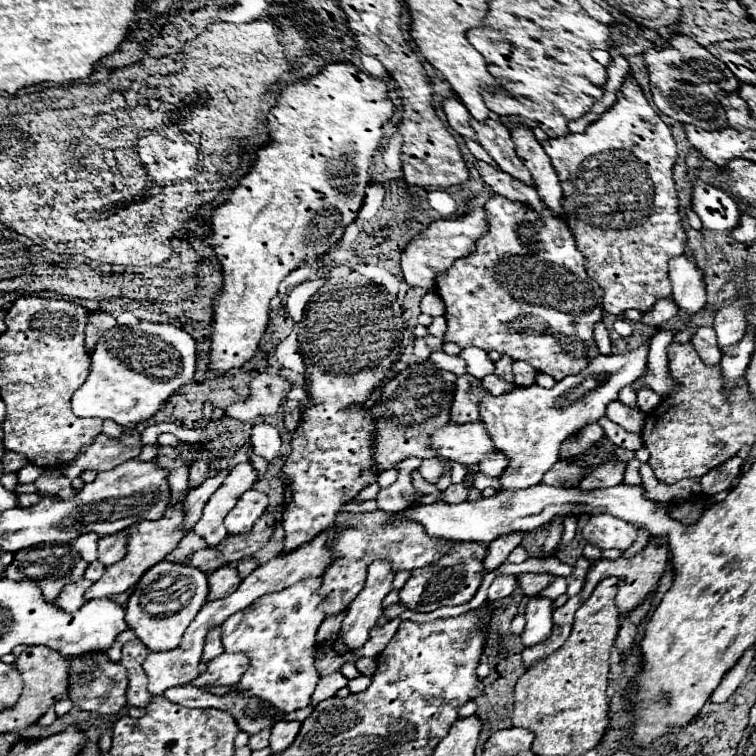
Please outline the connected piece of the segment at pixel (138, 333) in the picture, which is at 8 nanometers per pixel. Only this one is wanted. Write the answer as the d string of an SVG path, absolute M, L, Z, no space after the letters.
M140 322L136 326L114 326L98 340L92 352L88 380L74 392L72 410L76 416L110 418L128 428L152 418L162 404L196 372L196 342L172 324Z

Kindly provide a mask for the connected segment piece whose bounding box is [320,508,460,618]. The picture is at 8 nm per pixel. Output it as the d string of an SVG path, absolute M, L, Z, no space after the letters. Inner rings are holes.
M380 508L364 514L338 512L332 530L334 534L328 540L328 548L334 560L320 576L322 580L320 592L324 596L322 612L326 612L326 618L336 616L350 606L350 602L362 590L366 580L366 570L374 560L390 562L392 572L396 574L400 570L416 570L426 564L438 562L454 544L460 544L454 540L426 536L426 530L422 528L422 524L408 520L406 512L384 512Z

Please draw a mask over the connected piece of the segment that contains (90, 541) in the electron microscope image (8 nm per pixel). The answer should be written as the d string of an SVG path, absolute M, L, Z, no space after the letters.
M94 532L82 534L82 536L78 536L78 540L72 540L72 548L76 548L86 562L92 562L92 560L96 560L98 538L100 538L100 536L94 534Z

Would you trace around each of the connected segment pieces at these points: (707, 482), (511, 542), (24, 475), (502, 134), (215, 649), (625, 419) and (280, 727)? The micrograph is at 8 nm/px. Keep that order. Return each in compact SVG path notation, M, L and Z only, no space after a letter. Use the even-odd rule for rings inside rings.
M734 456L730 460L726 460L724 464L712 468L708 474L704 474L700 478L700 486L704 494L720 494L724 490L730 490L734 486L734 480L738 478L738 472L742 470L744 458L742 456Z
M506 534L506 536L500 536L498 540L494 540L490 546L488 546L488 552L486 552L486 558L484 558L484 572L492 572L496 570L498 566L502 566L508 558L508 554L522 542L524 534Z
M26 464L26 466L20 468L20 472L18 472L18 482L22 482L22 484L36 482L40 474L42 474L42 468L40 468L40 466L36 466L36 464Z
M470 120L470 124L476 130L478 142L496 160L500 170L510 174L512 178L520 180L522 184L532 186L532 176L528 172L528 168L522 164L522 160L518 158L508 128L502 122L494 122L494 120L486 120L484 124Z
M220 628L212 630L208 636L206 636L206 646L204 646L204 654L202 654L202 662L208 664L210 660L214 660L216 656L220 656L224 652L222 648L222 642L220 642Z
M614 400L606 408L606 416L612 422L620 424L624 430L640 434L647 415L640 410L633 409L630 406L626 406L626 404L622 404L622 402L618 402L618 400Z
M278 720L272 726L272 736L270 736L270 750L272 750L272 754L284 752L294 742L298 730L300 730L300 724L298 722Z

